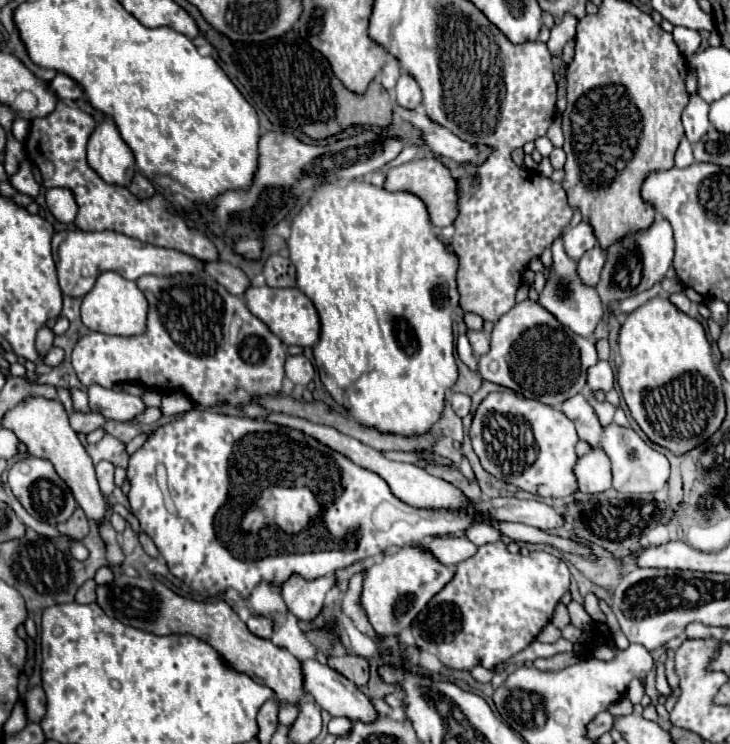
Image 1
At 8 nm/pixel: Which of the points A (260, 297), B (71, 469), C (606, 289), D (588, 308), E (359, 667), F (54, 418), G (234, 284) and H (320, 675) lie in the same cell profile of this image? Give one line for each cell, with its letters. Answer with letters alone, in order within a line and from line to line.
A
B F
C
D
E
G
H

